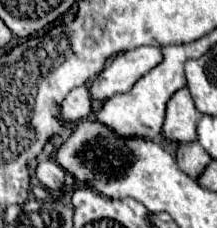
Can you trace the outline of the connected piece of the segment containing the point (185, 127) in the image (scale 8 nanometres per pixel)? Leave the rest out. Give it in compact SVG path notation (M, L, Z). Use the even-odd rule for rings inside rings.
M187 87L175 91L167 103L167 115L163 123L163 135L171 141L189 143L195 139L195 127L199 121L199 111L191 101Z

